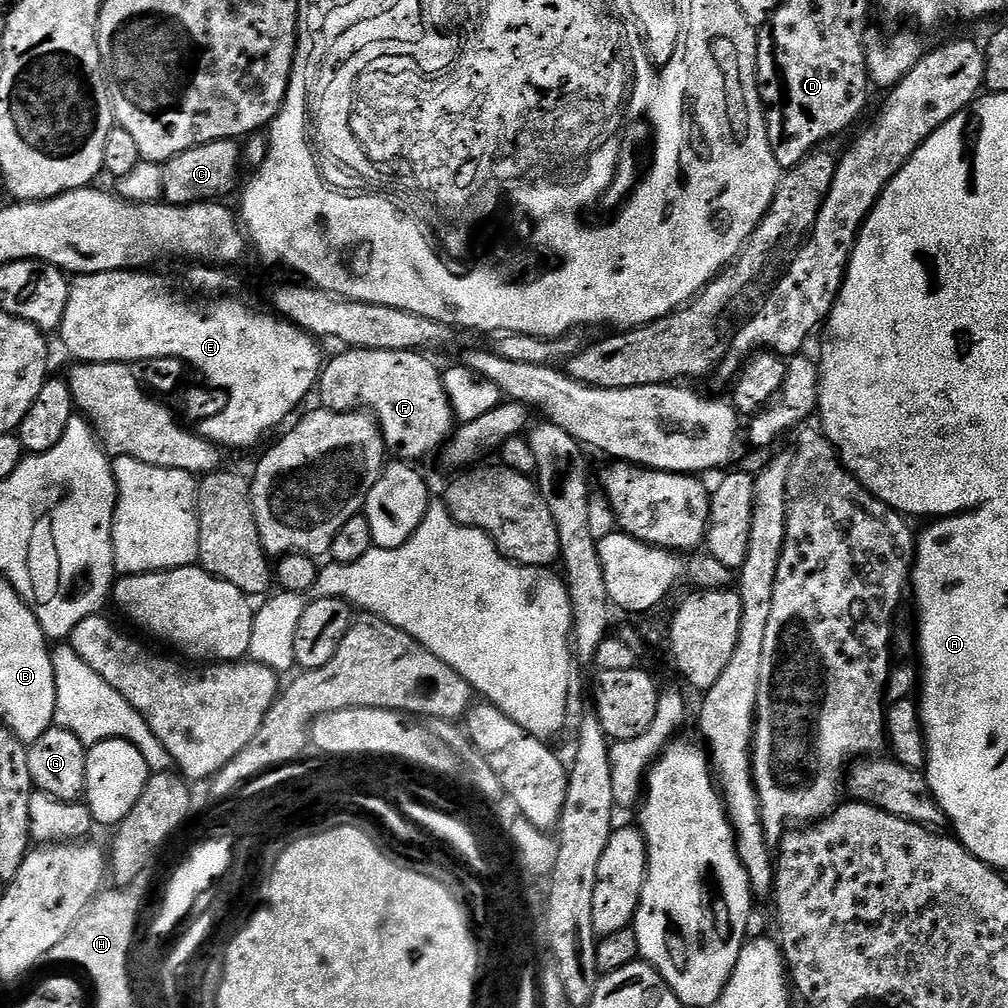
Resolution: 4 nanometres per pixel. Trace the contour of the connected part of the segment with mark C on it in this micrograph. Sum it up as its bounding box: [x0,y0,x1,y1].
[162,140,242,204]

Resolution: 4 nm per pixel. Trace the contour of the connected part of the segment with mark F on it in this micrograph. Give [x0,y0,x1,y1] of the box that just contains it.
[318,348,454,462]

